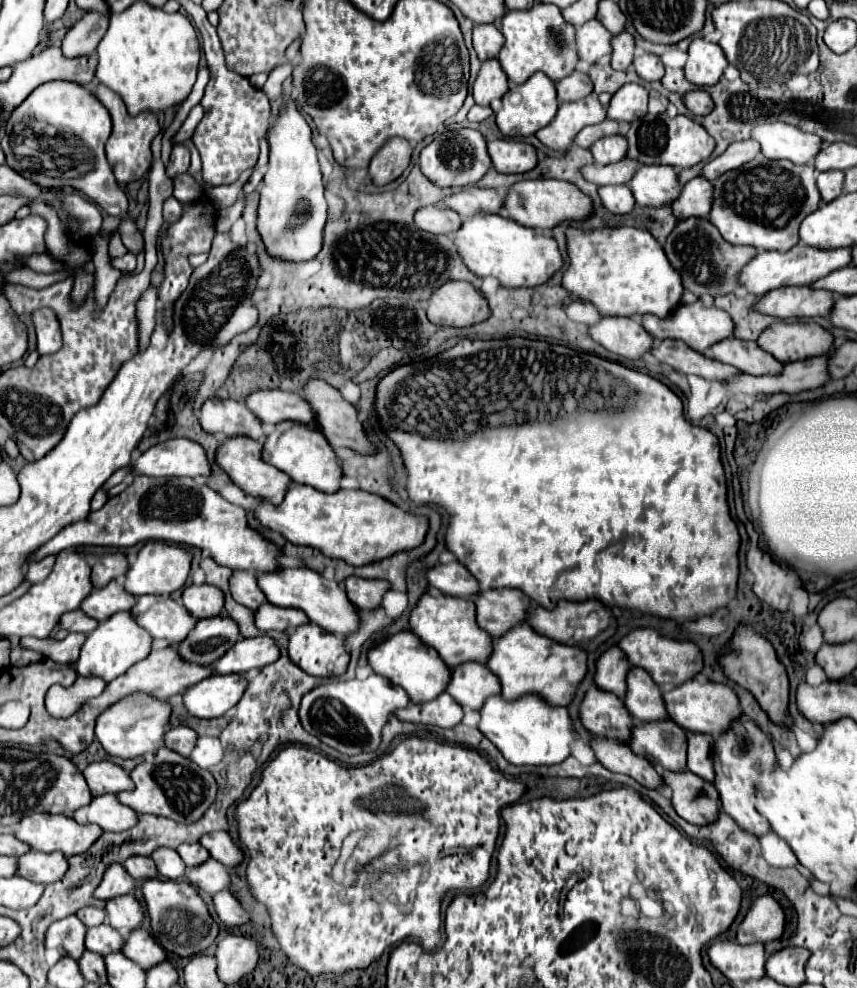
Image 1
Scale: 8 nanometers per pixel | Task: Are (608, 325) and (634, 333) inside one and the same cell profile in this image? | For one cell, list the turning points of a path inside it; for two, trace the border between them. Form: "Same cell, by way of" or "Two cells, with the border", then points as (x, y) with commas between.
Same cell, by way of (621, 327)

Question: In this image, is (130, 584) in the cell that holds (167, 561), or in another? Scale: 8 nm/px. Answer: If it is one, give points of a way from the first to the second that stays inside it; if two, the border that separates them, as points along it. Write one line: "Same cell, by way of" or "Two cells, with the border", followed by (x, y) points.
Same cell, by way of (134, 576)

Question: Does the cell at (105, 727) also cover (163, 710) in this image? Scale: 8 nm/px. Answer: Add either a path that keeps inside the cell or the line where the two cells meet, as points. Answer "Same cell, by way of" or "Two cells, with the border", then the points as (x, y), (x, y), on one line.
Same cell, by way of (113, 724)

